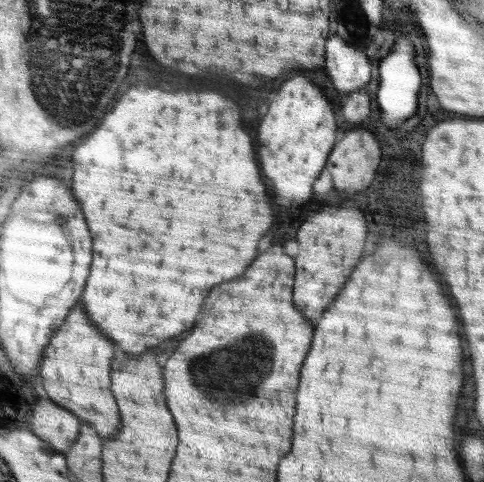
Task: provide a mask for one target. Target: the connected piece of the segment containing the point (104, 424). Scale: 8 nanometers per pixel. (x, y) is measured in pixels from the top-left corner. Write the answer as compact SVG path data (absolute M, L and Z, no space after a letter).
M74 308L66 320L68 322L55 332L56 340L52 338L43 352L42 362L39 363L40 378L54 404L74 413L81 425L87 422L102 440L108 440L120 426L120 414L111 391L115 342L110 342L94 328L82 308Z

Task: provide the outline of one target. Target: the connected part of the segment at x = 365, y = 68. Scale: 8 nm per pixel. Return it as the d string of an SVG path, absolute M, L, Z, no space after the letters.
M338 34L326 42L325 68L338 96L365 88L370 82L372 65L366 50L344 43Z

